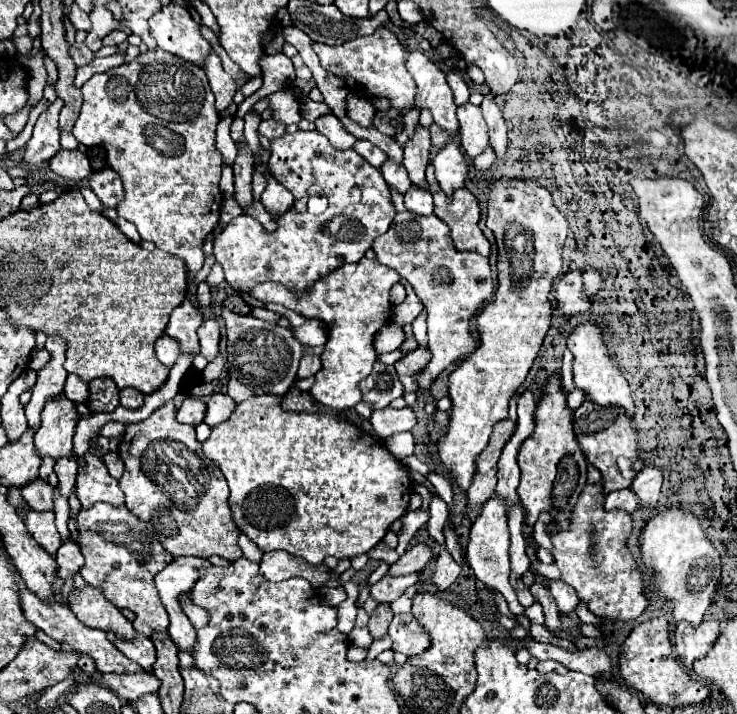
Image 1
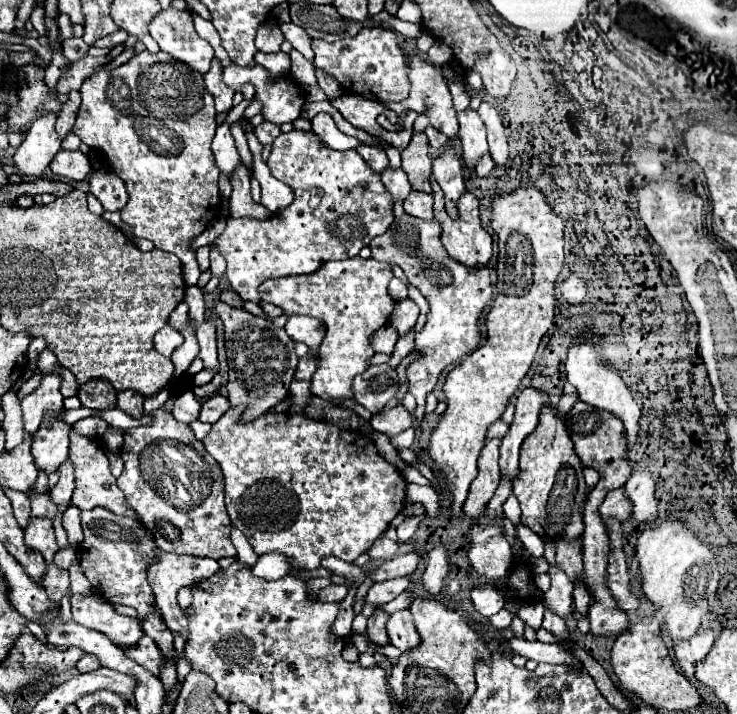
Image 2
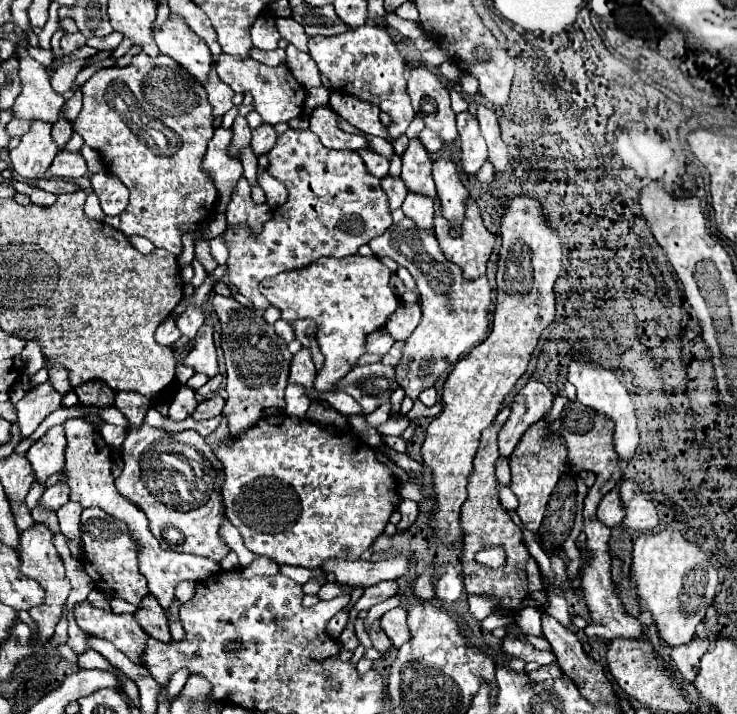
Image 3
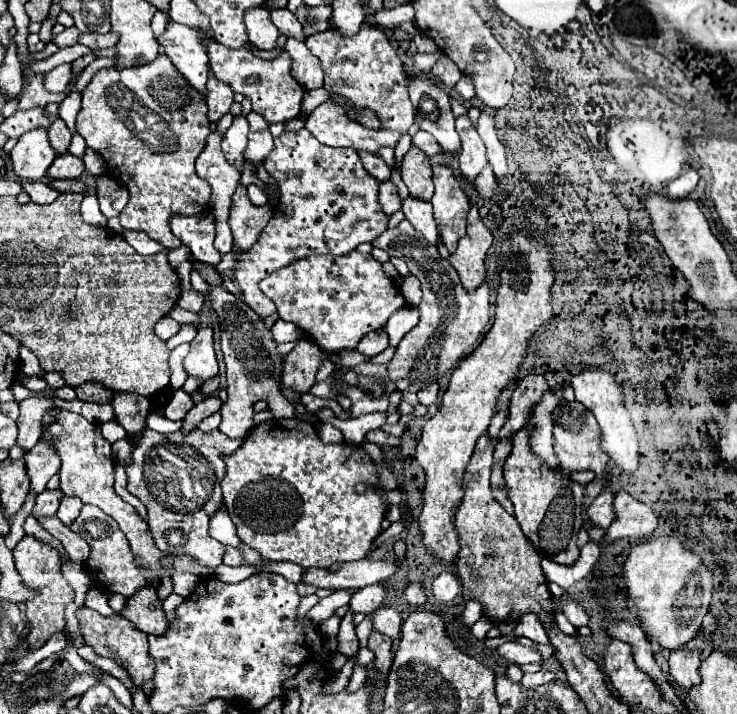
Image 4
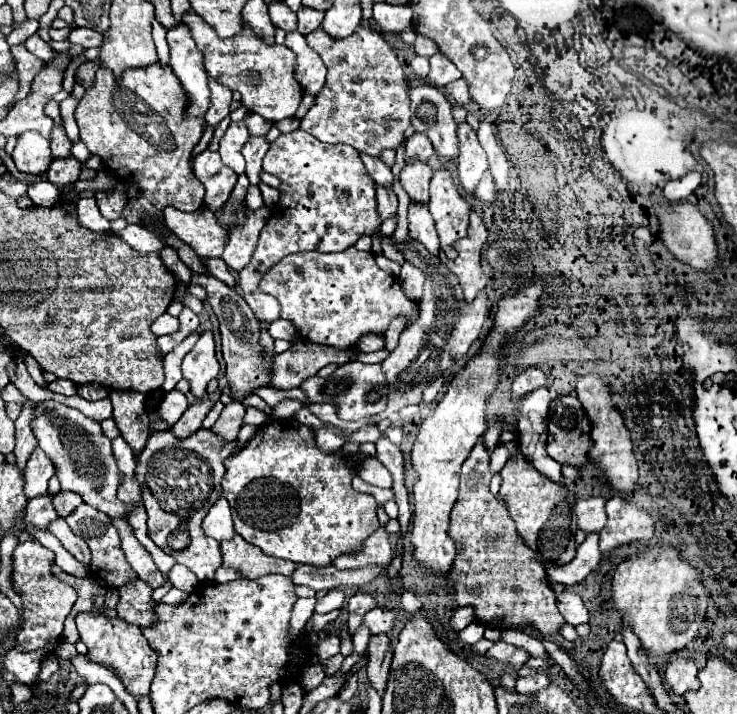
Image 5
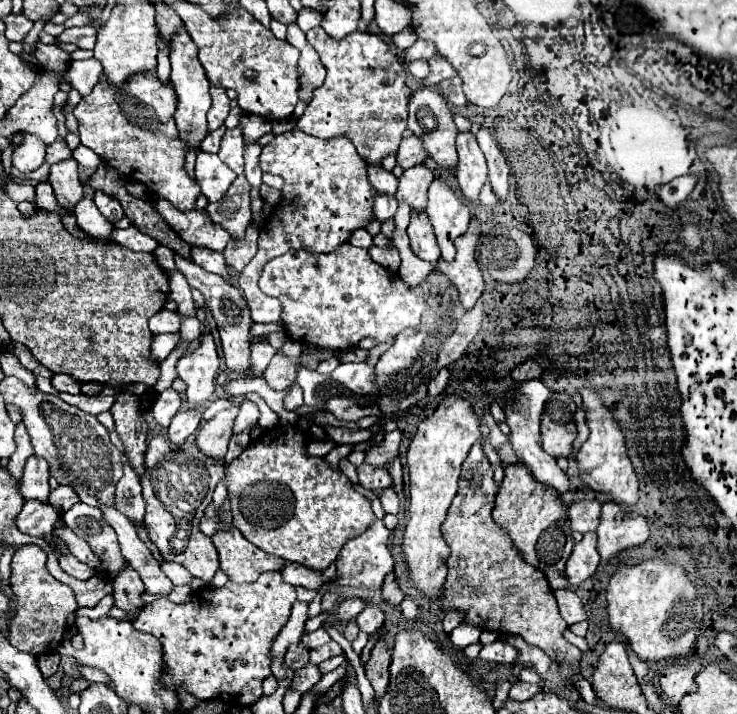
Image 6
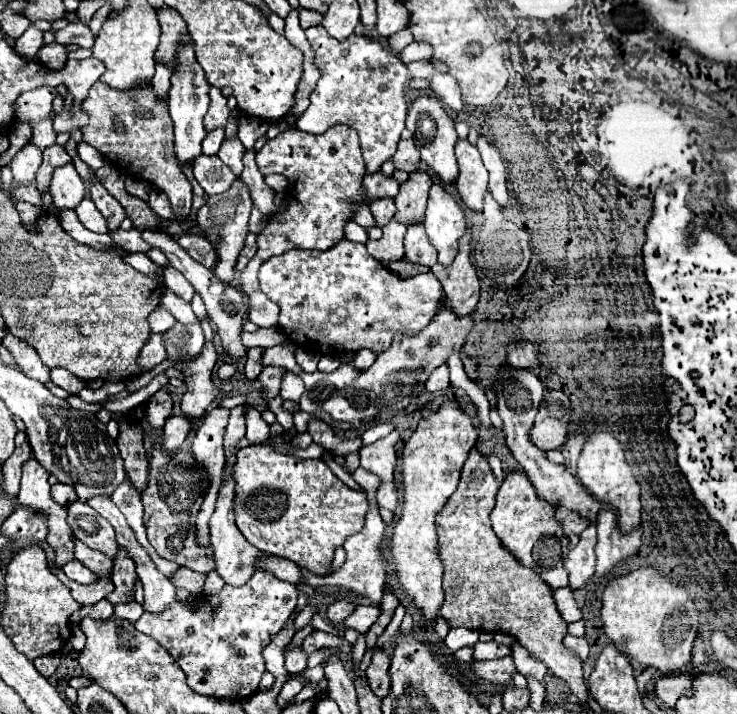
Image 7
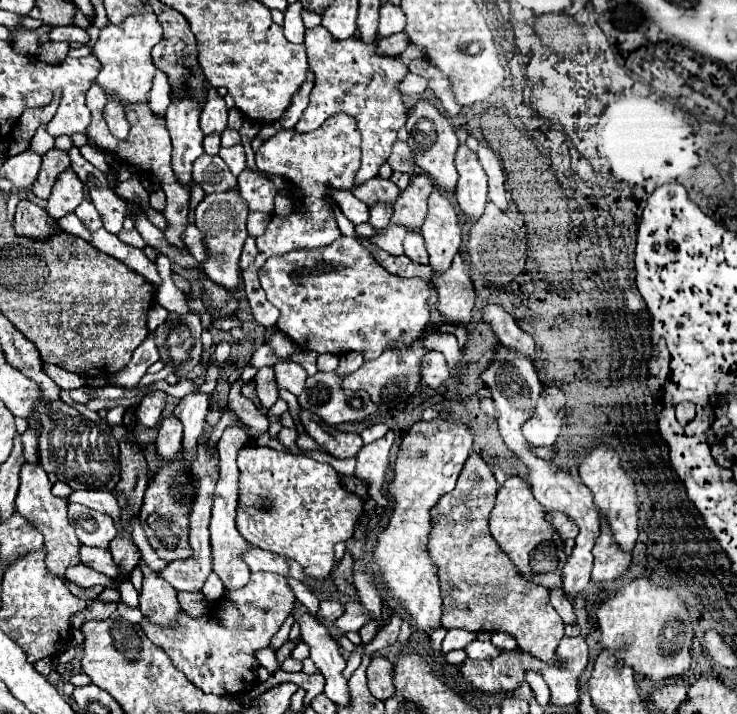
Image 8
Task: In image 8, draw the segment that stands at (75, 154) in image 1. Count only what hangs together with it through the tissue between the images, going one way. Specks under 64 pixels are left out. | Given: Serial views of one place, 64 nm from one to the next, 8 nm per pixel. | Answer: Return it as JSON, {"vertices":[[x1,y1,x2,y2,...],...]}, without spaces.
{"vertices":[[68,168,56,178,56,184,52,186,52,194,48,198,46,212,54,220,60,220,64,214,74,212,82,200,84,200,84,184,72,172,72,168]]}

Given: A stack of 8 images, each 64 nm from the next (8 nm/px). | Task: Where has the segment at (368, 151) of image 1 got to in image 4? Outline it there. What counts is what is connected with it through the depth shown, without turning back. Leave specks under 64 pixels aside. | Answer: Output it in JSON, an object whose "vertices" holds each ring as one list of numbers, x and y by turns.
{"vertices":[[360,152,360,158,364,162,364,168,368,170,368,174,372,174,378,182,386,182,390,180,390,168,386,166,386,162,372,152]]}

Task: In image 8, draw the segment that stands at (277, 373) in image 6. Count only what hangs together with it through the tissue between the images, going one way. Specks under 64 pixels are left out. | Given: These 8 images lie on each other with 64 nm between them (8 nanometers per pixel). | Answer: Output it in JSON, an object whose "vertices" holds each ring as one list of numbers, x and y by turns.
{"vertices":[[260,368,256,378,256,392,260,398,260,404,268,410,272,408,272,404,278,400,278,388,276,388,276,376,274,376,274,368]]}

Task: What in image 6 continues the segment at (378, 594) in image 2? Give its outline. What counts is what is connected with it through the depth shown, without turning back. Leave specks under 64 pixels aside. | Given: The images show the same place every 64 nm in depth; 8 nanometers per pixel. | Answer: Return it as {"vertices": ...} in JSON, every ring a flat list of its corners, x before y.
{"vertices":[[348,598,348,600,344,600,344,602,338,606,336,618,338,618,338,620,350,620,350,618,358,616,366,606,368,606,368,604,366,604,362,598]]}

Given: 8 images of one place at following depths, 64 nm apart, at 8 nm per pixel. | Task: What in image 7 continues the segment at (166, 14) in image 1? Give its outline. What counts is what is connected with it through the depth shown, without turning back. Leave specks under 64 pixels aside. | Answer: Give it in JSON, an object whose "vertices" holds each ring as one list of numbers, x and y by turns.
{"vertices":[[182,40,180,48,174,56,174,72,172,72,172,88,170,88,170,116,174,122,174,136,176,136,176,156,180,160,180,164,188,164,192,162,196,156,202,154,202,140,206,136,206,128,204,128,204,116,208,112,208,90,210,84,204,76,202,66,198,64,196,56,194,56,194,44,192,40]]}

